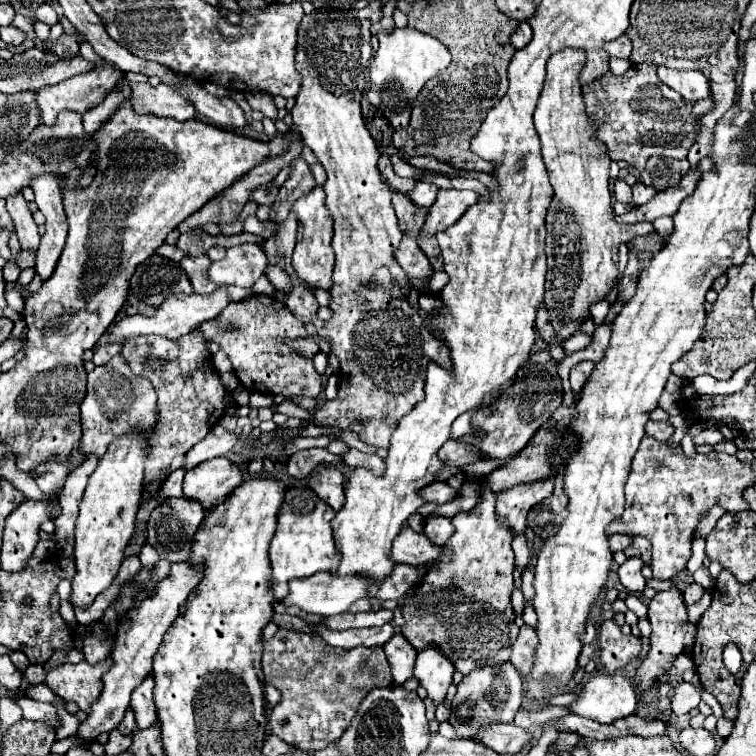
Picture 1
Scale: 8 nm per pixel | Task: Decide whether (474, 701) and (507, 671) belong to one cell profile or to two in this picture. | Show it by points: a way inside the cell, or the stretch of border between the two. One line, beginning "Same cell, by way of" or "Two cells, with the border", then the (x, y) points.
Same cell, by way of (490, 689)

